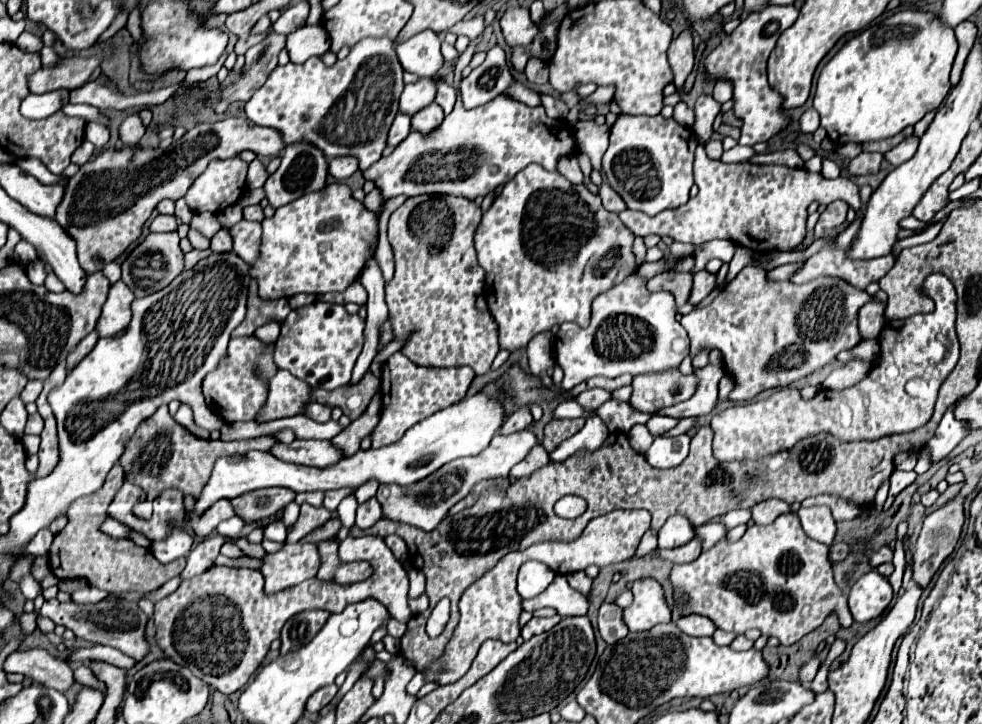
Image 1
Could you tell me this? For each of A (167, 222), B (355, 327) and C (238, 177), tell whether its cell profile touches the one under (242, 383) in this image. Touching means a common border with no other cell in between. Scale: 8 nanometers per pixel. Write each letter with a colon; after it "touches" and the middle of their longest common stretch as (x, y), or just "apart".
A: apart
B: touches (272, 357)
C: apart

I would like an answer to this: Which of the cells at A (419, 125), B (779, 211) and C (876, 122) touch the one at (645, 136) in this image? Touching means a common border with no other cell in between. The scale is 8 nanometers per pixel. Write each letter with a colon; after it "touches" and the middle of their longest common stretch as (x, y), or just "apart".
A: apart
B: touches (657, 213)
C: apart

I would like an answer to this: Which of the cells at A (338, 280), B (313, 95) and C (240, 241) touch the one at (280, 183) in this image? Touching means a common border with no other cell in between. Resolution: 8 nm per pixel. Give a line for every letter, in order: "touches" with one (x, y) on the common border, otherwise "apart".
A: touches (300, 197)
B: touches (310, 145)
C: apart

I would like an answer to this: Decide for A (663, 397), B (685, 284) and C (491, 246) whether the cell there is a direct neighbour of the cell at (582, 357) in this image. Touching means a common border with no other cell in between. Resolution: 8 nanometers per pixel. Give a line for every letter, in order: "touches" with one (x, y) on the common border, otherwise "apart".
A: touches (655, 372)
B: touches (661, 290)
C: touches (592, 302)

